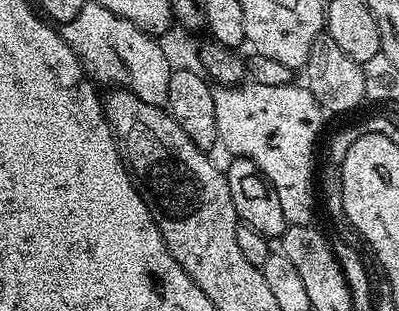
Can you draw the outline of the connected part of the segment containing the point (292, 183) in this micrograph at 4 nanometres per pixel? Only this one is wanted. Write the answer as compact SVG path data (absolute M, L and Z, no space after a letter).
M241 82L236 86L217 86L215 98L215 126L220 143L226 144L237 158L255 162L279 194L279 206L283 206L283 218L290 224L313 224L313 147L321 132L323 109L308 87L290 82L283 86L263 86L252 82Z

